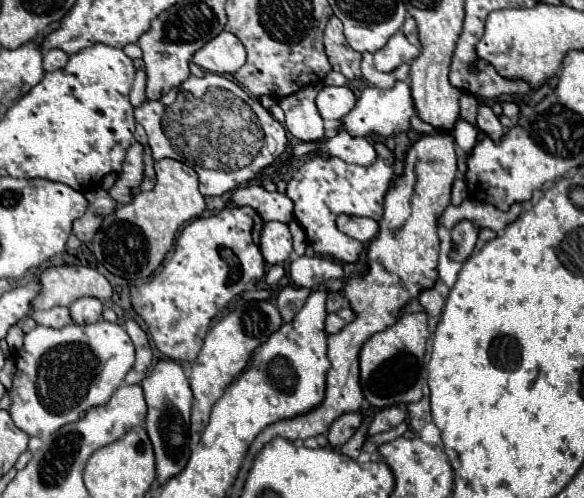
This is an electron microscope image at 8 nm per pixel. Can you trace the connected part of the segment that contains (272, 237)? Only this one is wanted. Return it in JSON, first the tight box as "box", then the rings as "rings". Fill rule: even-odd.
{"box":[260,221,292,265],"rings":[[[270,221],[260,235],[260,253],[268,265],[280,265],[292,255],[292,235],[286,223]]]}

